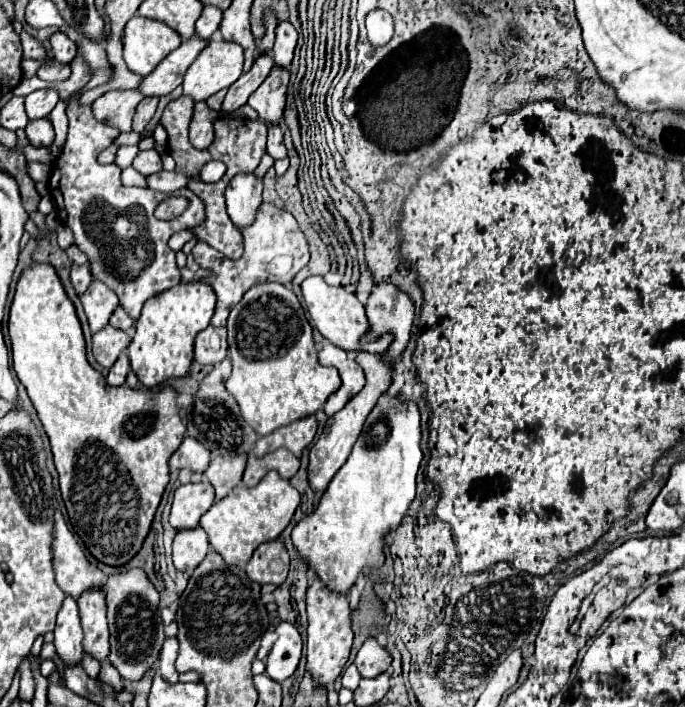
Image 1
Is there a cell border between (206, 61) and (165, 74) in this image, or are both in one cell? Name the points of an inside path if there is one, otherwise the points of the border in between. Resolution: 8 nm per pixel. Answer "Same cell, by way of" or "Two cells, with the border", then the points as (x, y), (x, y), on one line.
Two cells, with the border (181, 86), (188, 67), (192, 65), (196, 57), (208, 46), (209, 40)

